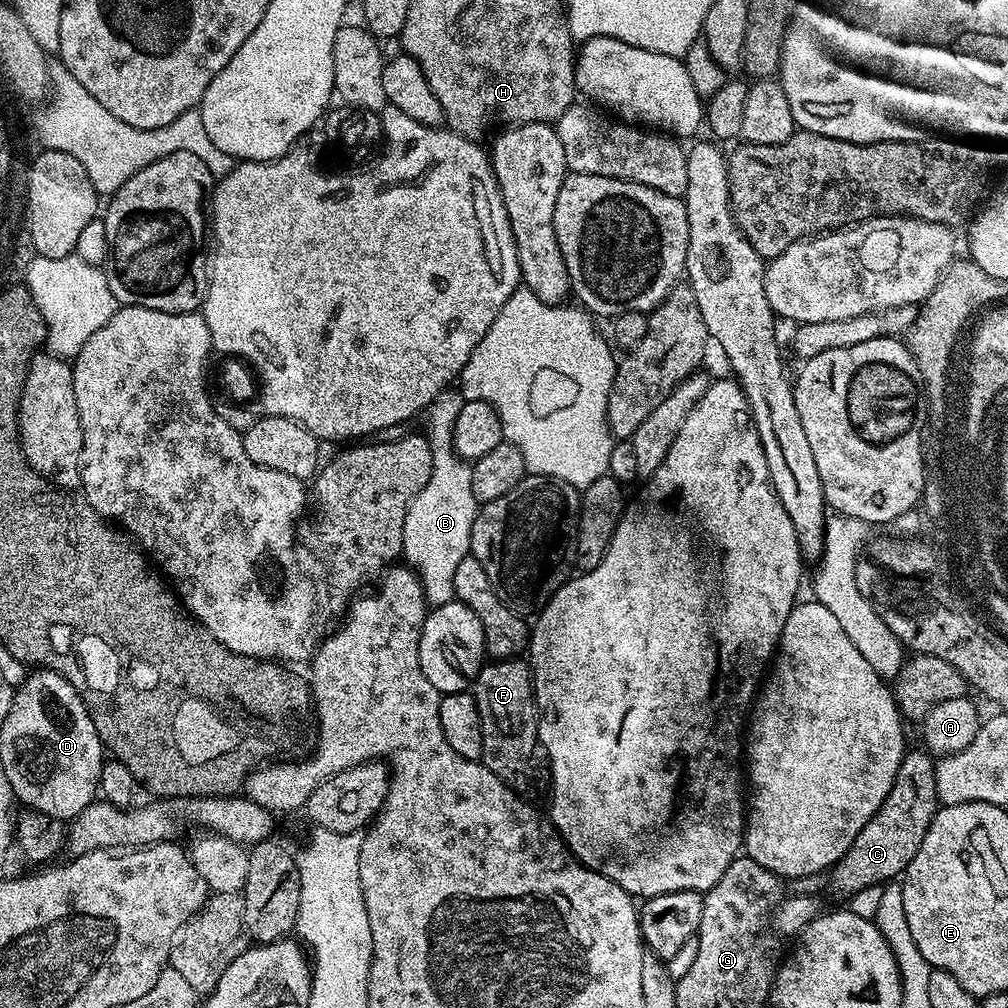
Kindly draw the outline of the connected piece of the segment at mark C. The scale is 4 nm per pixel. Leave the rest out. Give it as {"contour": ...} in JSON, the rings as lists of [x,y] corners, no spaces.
{"contour":[[[905,751],[890,794],[886,794],[874,818],[862,826],[862,834],[854,838],[848,853],[831,869],[834,895],[856,896],[867,888],[875,889],[885,882],[895,881],[906,866],[910,866],[910,858],[918,854],[918,846],[922,846],[922,838],[926,838],[926,830],[930,830],[930,822],[938,807],[936,760],[927,751],[919,751]]]}

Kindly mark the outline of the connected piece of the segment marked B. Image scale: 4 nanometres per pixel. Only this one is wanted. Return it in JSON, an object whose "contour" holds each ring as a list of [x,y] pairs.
{"contour":[[[445,390],[430,402],[422,413],[423,435],[428,437],[432,451],[430,482],[413,500],[408,501],[406,522],[402,526],[403,559],[420,577],[424,599],[429,605],[449,604],[456,599],[454,574],[458,562],[472,550],[472,527],[478,511],[472,485],[472,464],[460,459],[452,446],[452,431],[458,413],[464,405],[464,395],[458,390]]]}

